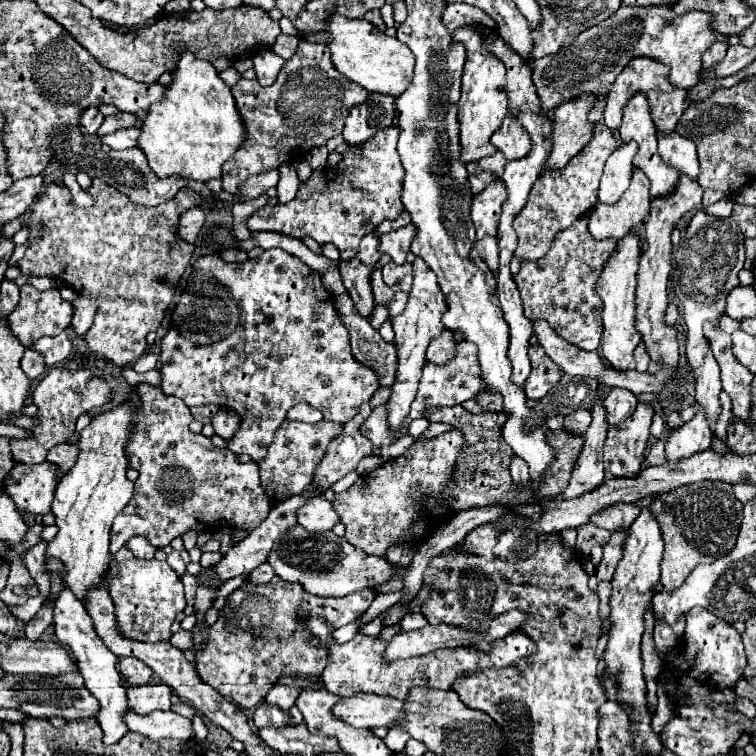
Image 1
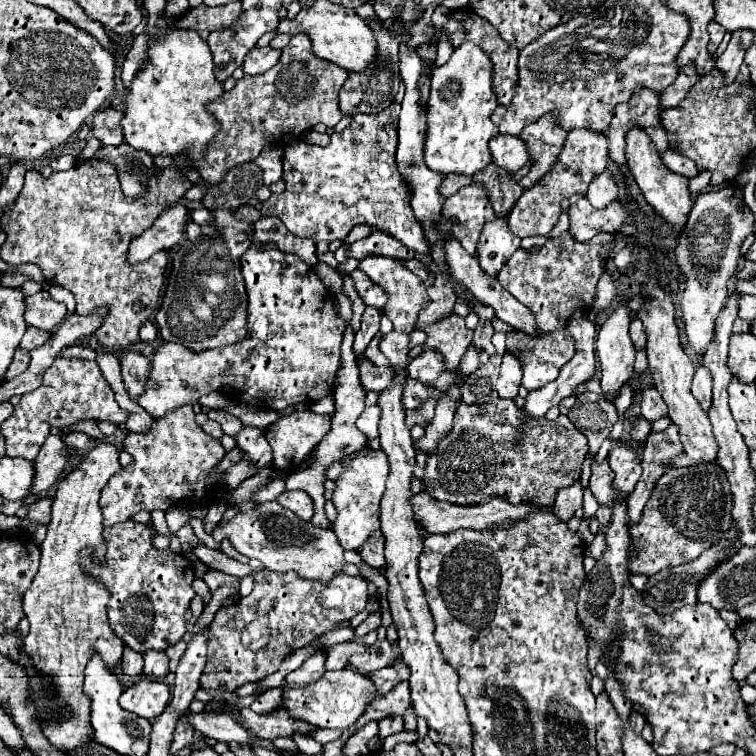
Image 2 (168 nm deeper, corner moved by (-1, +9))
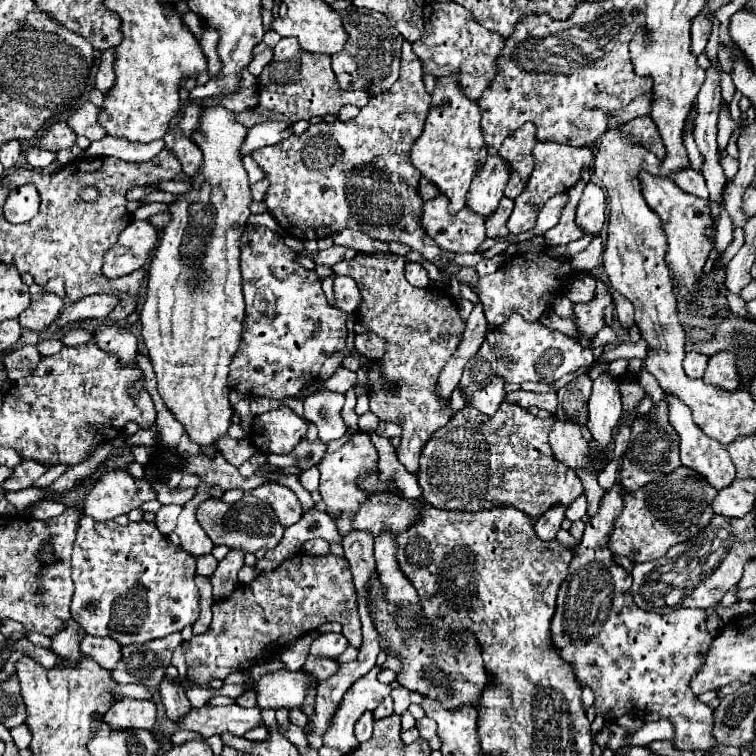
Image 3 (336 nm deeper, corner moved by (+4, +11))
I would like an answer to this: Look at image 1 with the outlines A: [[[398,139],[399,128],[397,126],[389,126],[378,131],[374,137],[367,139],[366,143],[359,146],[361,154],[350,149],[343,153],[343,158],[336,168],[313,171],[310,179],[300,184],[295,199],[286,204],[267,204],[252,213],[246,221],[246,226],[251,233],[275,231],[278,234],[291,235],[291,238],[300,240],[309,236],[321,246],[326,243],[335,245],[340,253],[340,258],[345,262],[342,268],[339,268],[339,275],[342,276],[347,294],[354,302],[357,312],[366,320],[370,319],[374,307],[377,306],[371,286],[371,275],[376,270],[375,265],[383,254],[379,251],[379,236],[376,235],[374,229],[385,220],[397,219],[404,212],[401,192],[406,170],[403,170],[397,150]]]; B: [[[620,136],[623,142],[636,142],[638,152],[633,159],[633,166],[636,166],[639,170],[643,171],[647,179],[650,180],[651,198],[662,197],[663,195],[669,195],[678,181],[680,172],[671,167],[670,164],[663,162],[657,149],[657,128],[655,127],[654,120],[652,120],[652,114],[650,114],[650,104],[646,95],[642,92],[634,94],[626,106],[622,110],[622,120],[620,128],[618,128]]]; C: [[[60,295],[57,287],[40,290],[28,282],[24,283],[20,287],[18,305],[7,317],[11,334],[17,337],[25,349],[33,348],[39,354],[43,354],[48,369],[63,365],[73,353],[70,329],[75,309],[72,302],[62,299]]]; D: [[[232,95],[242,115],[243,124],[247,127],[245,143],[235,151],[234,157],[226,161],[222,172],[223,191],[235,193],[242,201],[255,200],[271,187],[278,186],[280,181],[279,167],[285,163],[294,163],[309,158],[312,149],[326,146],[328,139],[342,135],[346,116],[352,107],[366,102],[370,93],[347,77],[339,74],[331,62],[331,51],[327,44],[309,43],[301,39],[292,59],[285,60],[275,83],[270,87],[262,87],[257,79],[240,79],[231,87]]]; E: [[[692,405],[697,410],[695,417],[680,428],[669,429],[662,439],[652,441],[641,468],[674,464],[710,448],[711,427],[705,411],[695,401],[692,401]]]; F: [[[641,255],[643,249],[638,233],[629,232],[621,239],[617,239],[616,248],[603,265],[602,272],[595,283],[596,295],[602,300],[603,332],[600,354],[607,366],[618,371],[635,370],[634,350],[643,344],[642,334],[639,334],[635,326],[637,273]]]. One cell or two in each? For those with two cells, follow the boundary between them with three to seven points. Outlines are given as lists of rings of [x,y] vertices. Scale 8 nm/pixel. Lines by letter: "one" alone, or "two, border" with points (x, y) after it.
A: two, border (373, 232), (367, 233), (361, 239), (357, 252), (345, 262)
B: one
C: two, border (69, 331), (63, 330), (54, 335), (44, 335), (33, 345), (33, 348)
D: two, border (277, 169), (270, 168), (259, 174), (252, 175), (239, 188), (237, 193)
E: two, border (666, 435), (664, 453), (667, 462)
F: one

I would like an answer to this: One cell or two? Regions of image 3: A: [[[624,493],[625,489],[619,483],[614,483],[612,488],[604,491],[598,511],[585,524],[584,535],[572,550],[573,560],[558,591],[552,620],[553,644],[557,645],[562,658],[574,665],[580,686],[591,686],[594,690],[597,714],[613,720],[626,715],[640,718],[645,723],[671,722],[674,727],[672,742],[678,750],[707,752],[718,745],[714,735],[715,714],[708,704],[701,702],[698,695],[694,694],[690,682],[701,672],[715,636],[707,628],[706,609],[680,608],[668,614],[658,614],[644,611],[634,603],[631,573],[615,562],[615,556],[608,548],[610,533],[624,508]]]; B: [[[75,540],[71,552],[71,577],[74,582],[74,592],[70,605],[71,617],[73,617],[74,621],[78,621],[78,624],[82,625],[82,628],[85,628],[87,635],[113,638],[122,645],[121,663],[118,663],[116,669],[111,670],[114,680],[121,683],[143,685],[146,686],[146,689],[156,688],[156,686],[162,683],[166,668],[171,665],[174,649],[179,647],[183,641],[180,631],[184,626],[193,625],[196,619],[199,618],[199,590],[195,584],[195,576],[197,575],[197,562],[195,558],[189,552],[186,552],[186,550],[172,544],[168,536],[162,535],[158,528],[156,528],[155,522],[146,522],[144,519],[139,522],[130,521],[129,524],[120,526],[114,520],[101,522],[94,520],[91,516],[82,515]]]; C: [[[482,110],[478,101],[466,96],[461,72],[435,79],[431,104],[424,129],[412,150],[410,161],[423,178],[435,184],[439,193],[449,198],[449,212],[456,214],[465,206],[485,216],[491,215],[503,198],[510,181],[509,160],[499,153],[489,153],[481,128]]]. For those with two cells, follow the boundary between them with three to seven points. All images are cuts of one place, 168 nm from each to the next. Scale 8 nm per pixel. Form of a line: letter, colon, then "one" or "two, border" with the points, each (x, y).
A: one
B: two, border (179, 632), (173, 631), (163, 637), (143, 643), (130, 643), (122, 647)
C: two, border (489, 153), (478, 165), (473, 176), (466, 195), (467, 204)

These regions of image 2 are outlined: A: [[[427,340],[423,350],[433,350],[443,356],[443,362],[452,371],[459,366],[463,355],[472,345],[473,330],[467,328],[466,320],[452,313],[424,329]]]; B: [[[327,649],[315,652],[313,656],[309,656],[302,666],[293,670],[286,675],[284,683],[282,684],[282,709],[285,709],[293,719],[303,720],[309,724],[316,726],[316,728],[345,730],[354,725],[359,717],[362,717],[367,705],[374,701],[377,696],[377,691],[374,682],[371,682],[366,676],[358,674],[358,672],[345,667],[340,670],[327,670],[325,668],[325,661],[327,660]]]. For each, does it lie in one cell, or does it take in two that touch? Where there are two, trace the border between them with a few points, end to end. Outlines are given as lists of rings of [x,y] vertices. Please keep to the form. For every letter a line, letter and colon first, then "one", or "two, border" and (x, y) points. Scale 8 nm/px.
A: one
B: two, border (325, 670), (317, 679), (307, 685), (284, 685), (282, 687)

